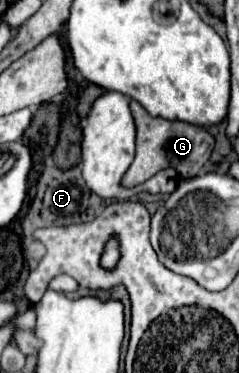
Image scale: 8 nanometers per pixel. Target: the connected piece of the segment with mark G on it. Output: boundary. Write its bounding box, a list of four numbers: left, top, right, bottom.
[124,101,214,187]

